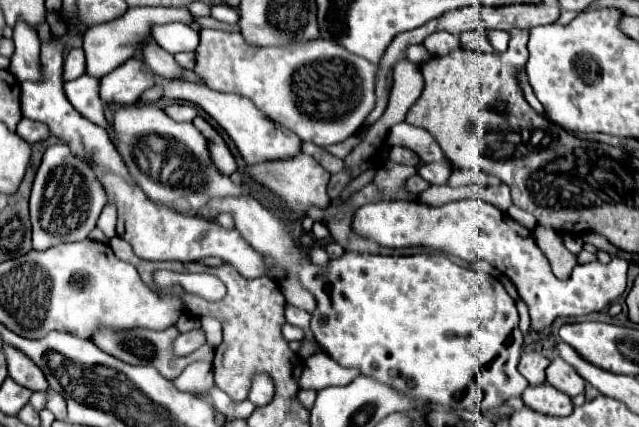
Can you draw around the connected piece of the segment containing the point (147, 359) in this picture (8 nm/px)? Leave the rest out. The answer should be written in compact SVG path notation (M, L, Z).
M98 327L96 333L92 335L92 343L102 349L104 353L124 361L124 363L130 363L130 365L152 365L158 369L158 373L170 381L174 381L182 369L192 363L192 361L208 361L212 363L212 357L214 357L214 349L208 347L206 343L192 351L190 355L186 357L172 357L172 353L168 353L168 345L172 345L172 337L176 337L178 329L176 327L168 327L164 331L152 331L152 329L144 329L144 327L138 327L138 329L126 329L126 331L112 331L112 329L104 329L104 327Z

